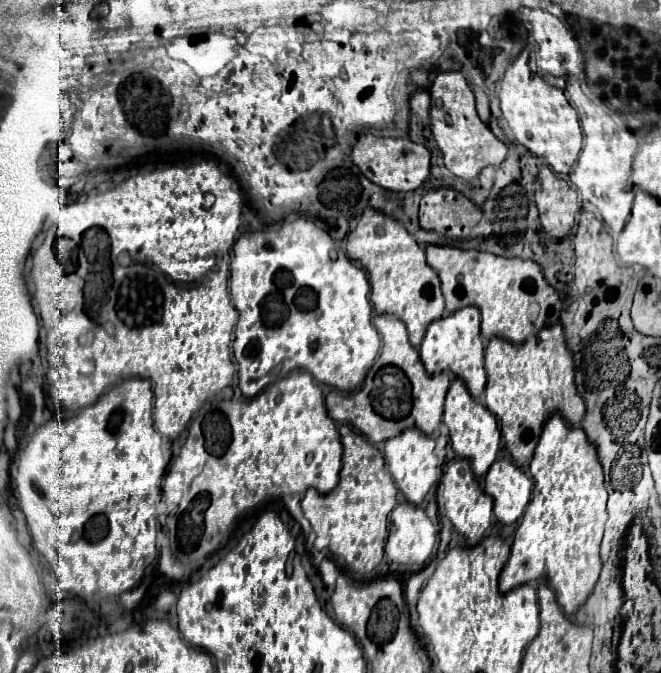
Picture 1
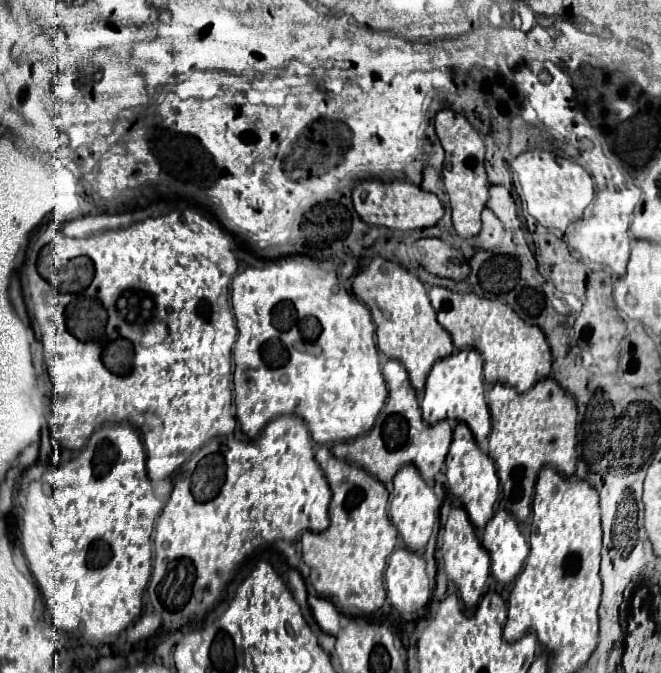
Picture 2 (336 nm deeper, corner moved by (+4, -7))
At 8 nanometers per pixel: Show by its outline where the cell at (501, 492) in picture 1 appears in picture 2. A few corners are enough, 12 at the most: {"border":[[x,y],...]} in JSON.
{"border":[[499,510],[485,526],[483,548],[503,586],[523,570],[529,546],[517,520]]}

